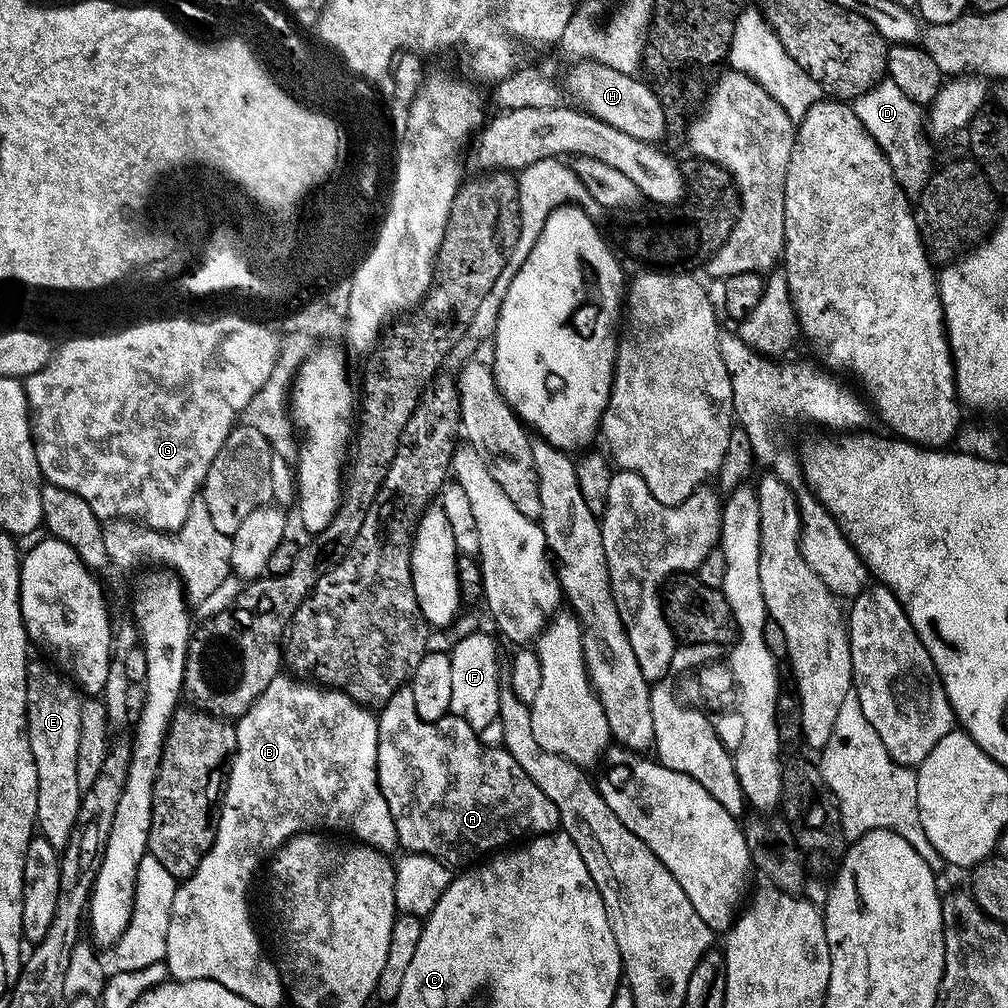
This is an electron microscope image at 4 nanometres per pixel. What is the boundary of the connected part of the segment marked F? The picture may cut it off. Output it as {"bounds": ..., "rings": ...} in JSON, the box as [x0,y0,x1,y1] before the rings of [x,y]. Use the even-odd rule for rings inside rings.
{"bounds":[450,632,500,730],"rings":[[[472,632],[450,648],[450,706],[451,715],[462,718],[471,728],[483,730],[497,723],[500,715],[500,664],[496,661],[496,644],[484,632]]]}

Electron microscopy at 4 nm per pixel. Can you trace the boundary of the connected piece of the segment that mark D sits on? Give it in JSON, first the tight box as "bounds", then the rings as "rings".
{"bounds":[854,82,934,197],"rings":[[[881,82],[869,92],[856,97],[854,111],[858,122],[868,131],[872,141],[884,151],[884,155],[896,169],[896,180],[900,183],[900,187],[908,193],[909,197],[919,197],[922,189],[928,184],[928,177],[934,171],[932,148],[922,135],[926,120],[922,115],[921,105],[906,98],[906,94],[898,90],[898,86],[894,86],[891,82]]]}

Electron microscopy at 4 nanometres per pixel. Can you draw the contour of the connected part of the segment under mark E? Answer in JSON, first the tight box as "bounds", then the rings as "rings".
{"bounds":[28,658,82,850],"rings":[[[36,658],[29,659],[28,662],[28,737],[30,750],[34,754],[34,766],[38,766],[38,832],[48,839],[50,846],[62,850],[80,813],[82,782],[78,778],[78,742],[82,734],[82,696],[51,663],[48,664],[43,664]]]}

